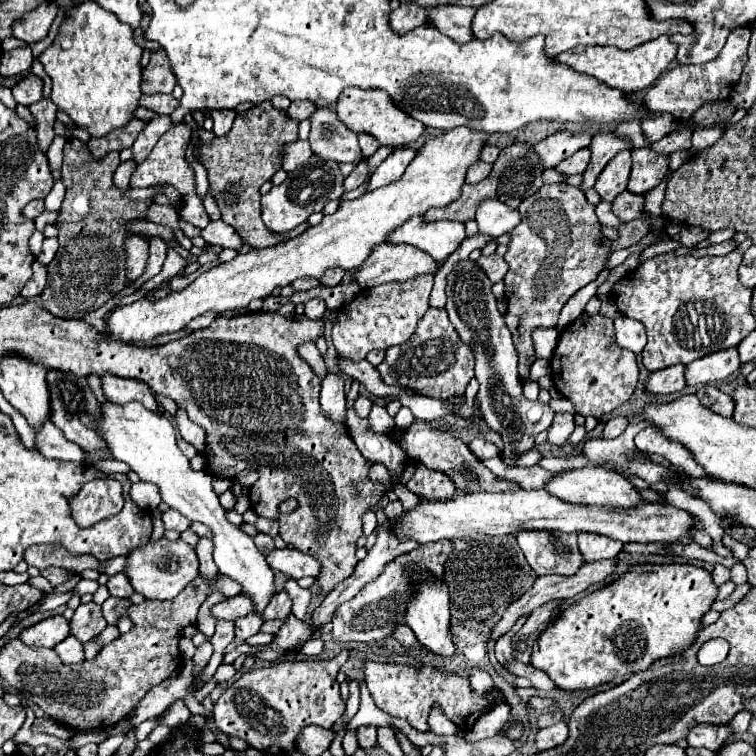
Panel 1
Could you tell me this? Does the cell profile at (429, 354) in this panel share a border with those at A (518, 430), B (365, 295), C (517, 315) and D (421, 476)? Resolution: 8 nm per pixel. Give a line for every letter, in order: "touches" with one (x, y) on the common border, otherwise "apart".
A: touches (462, 340)
B: touches (412, 335)
C: apart
D: apart

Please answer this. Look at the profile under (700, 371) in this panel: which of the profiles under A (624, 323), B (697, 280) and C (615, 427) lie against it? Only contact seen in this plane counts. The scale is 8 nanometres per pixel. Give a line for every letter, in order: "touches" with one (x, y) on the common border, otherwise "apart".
A: apart
B: touches (711, 353)
C: apart

